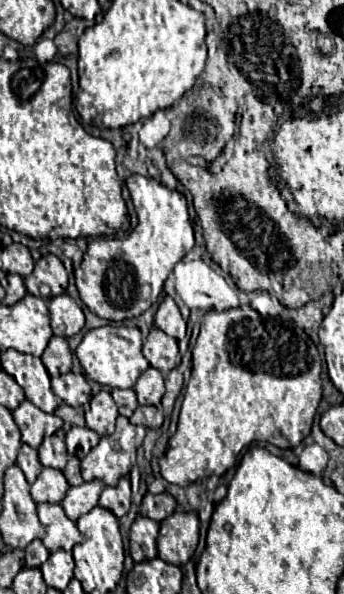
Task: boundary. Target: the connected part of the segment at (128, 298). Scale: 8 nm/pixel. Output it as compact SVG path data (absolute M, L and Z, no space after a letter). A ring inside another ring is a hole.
M130 176L126 182L134 208L138 212L138 226L126 236L126 238L96 238L88 242L88 250L84 254L84 260L80 268L74 272L76 274L76 286L80 292L82 302L100 318L106 320L130 320L146 312L160 296L164 280L172 272L174 264L184 258L194 246L194 230L190 224L188 216L188 202L184 194L170 190L156 182L154 178L144 178L144 176Z

